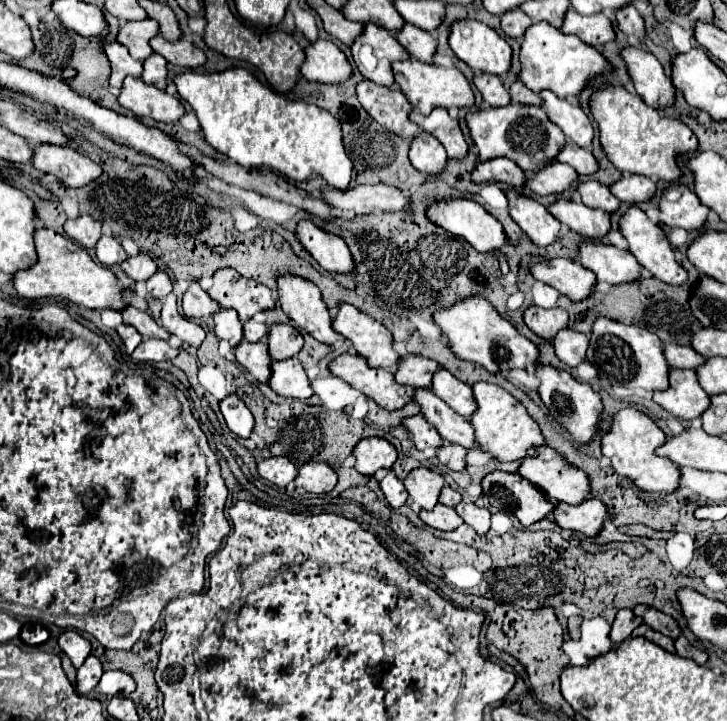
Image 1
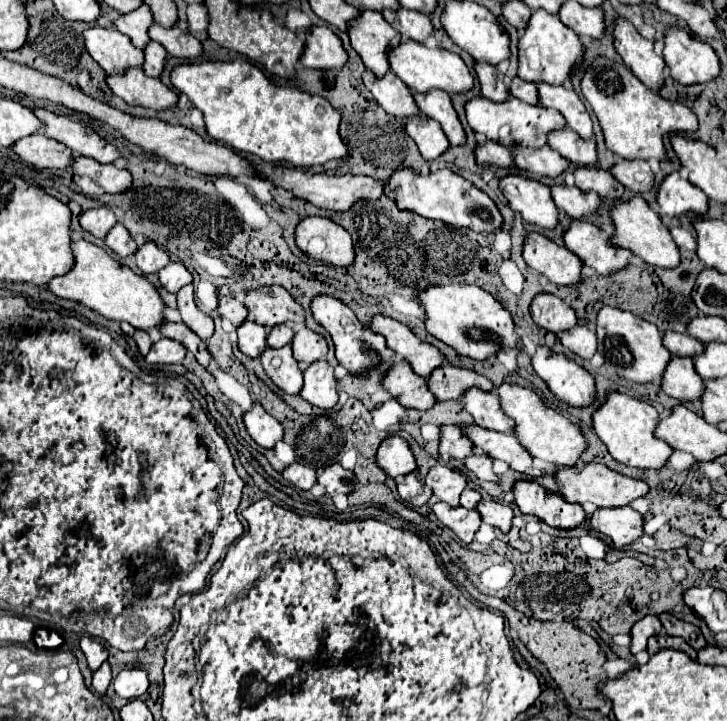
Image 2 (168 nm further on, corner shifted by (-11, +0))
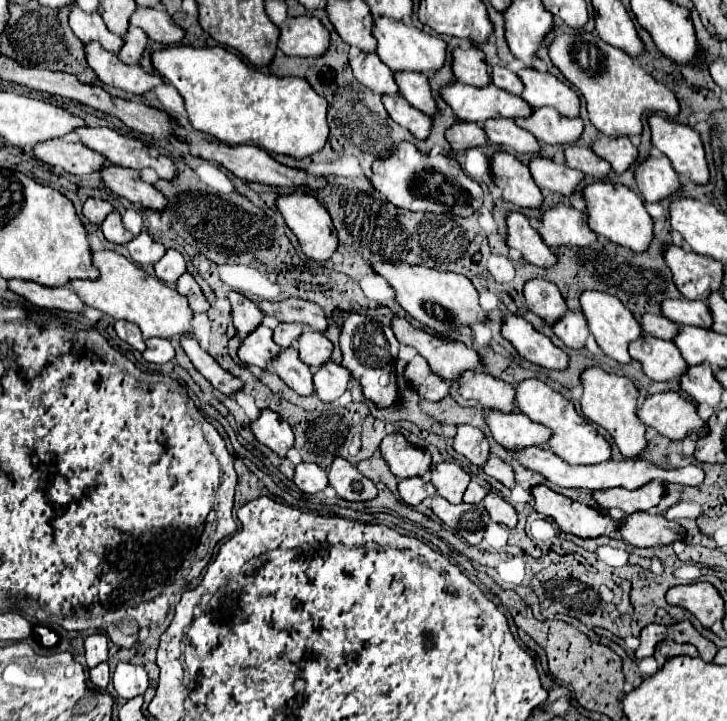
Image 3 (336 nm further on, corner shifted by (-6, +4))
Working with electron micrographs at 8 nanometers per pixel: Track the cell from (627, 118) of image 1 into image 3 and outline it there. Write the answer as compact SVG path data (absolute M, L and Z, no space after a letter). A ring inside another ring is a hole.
M582 28L562 32L550 42L548 56L564 78L580 90L586 100L590 122L606 136L640 134L644 114L662 112L666 116L676 116L680 110L670 88L656 82L632 56L610 46L596 32L586 32Z

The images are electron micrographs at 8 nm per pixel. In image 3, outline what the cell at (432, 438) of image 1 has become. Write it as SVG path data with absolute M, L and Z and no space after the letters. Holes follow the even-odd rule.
M458 426L458 434L454 438L454 450L464 454L472 464L484 466L490 456L488 438L480 428L474 426Z

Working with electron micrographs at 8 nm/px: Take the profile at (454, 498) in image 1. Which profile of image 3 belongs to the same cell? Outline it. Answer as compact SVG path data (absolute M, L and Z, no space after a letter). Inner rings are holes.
M470 482L468 484L468 490L464 494L464 502L470 502L470 504L478 504L484 500L484 496L488 494L486 488L482 488L478 482Z

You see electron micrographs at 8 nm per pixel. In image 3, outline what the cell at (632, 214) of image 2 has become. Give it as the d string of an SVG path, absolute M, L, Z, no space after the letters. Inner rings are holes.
M598 180L586 184L582 190L586 208L588 208L588 226L598 236L606 240L626 246L630 250L642 252L652 242L652 218L644 208L644 200L624 184L612 184L606 180Z

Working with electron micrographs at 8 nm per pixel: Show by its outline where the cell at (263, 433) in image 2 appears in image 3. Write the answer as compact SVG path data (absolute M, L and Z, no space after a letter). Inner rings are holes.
M262 410L260 418L252 424L254 436L274 450L278 456L286 456L288 448L294 446L294 434L288 422L280 420L280 416L272 410Z

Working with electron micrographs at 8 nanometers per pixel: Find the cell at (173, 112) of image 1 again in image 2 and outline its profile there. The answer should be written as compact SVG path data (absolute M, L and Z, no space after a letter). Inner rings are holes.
M141 68L127 70L125 76L109 76L109 88L131 106L143 106L151 110L171 110L177 106L179 96L165 86L159 78L147 78Z

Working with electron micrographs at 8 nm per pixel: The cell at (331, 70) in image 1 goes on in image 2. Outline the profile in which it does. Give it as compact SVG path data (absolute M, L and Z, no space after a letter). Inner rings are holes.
M315 26L307 38L307 46L301 56L301 64L305 68L319 68L319 70L339 70L347 62L347 52L337 38L335 32L331 32L327 26Z

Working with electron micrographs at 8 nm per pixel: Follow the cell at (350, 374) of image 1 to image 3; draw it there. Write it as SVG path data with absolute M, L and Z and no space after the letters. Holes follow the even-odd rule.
M416 356L414 360L408 362L404 376L426 400L442 400L444 396L450 394L450 382L434 374L422 356Z

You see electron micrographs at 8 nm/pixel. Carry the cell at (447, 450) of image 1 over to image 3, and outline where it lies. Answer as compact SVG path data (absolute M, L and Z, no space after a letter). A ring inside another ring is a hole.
M490 456L490 462L486 462L484 466L484 472L488 476L494 476L496 480L500 480L504 486L508 488L514 488L516 486L516 480L514 480L514 470L510 464L506 464L502 458L498 456Z

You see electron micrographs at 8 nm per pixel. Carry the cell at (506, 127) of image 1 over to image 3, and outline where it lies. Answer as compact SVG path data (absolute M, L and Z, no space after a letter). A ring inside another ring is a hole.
M450 82L440 86L438 94L464 122L482 124L486 118L518 118L532 110L532 106L526 106L520 96L514 96L494 84L476 88L462 82Z

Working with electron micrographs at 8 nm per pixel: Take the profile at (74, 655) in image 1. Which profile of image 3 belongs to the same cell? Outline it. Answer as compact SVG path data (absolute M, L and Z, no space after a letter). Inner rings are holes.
M106 634L88 636L84 646L86 646L86 662L90 668L108 660L108 636Z

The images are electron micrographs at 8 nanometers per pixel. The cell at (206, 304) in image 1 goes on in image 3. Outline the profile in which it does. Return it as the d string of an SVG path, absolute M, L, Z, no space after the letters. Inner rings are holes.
M230 292L228 300L232 302L232 318L234 318L234 326L238 330L238 334L244 338L250 332L254 332L264 318L264 312L244 294L240 292Z

